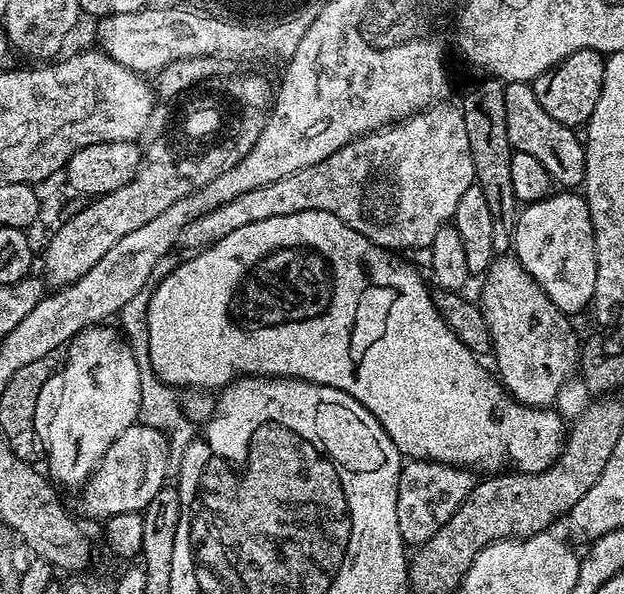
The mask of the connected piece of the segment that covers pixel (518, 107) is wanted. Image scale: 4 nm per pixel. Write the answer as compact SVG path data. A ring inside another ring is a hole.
M504 83L506 133L513 151L530 153L561 188L576 189L584 181L584 143L573 128L562 125L538 105L531 83Z

